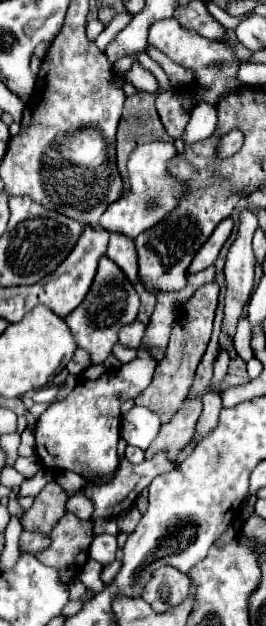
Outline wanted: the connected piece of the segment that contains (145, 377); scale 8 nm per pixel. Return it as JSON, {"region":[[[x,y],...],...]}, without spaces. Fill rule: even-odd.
{"region":[[[140,344],[136,350],[136,360],[102,374],[98,380],[78,380],[76,388],[64,400],[50,404],[50,408],[42,412],[34,438],[36,456],[44,468],[72,470],[86,478],[114,474],[118,468],[116,444],[120,440],[120,404],[128,398],[136,398],[152,382],[158,364],[150,358],[150,348],[146,344]]]}

